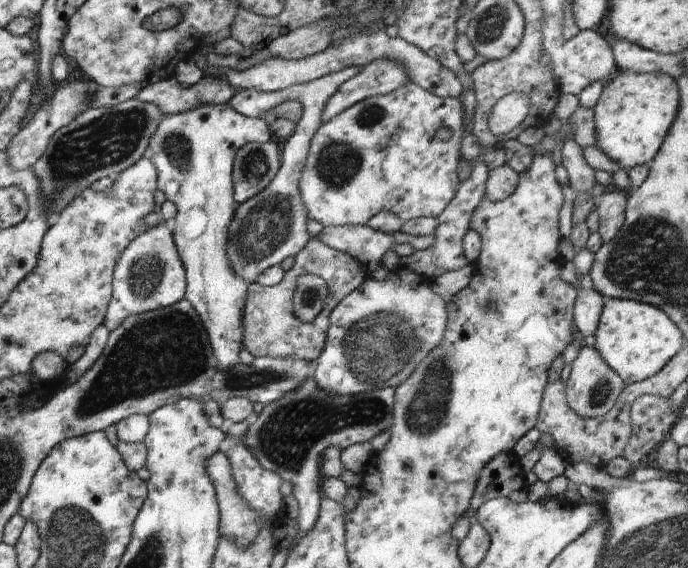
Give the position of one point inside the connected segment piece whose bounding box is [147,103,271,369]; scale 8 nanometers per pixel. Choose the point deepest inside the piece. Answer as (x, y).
(193, 152)

